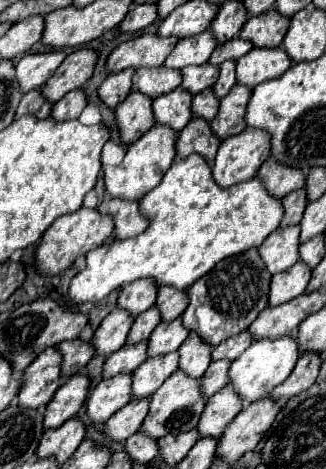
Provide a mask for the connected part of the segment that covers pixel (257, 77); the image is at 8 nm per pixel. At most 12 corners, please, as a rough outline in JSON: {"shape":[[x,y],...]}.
{"shape":[[282,46],[252,48],[238,60],[238,84],[282,76],[292,66]]}

